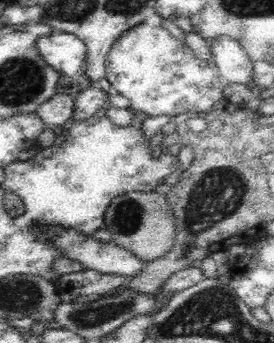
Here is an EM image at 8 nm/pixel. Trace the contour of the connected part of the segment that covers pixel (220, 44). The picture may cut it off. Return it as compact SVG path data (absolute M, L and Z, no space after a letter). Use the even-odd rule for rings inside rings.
M222 36L210 43L221 80L225 83L245 84L254 88L254 65L244 47L232 38Z

